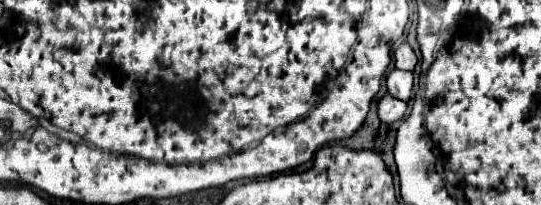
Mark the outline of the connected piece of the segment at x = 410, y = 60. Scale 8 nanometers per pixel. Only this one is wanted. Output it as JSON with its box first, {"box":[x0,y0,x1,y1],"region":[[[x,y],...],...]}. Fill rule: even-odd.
{"box":[394,43,418,71],"region":[[[402,43],[394,51],[394,59],[396,59],[394,65],[398,69],[402,69],[402,71],[412,71],[416,67],[416,63],[418,63],[418,59],[416,59],[416,55],[414,55],[414,51],[412,51],[412,47],[408,43]]]}

